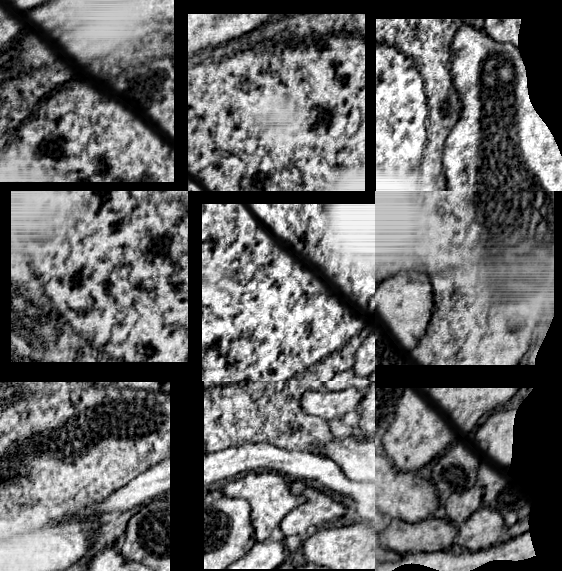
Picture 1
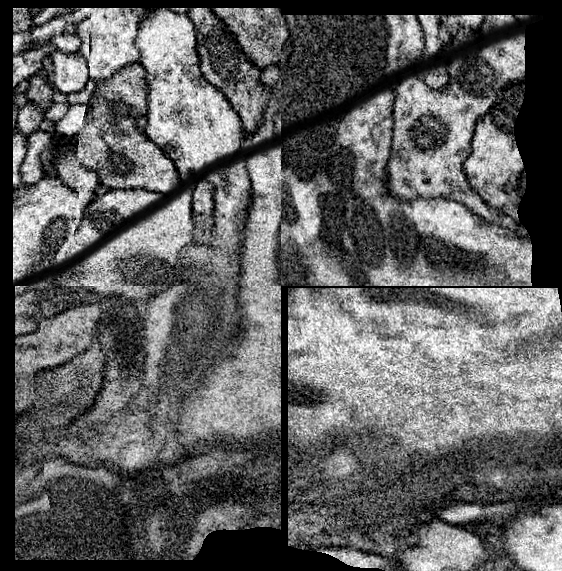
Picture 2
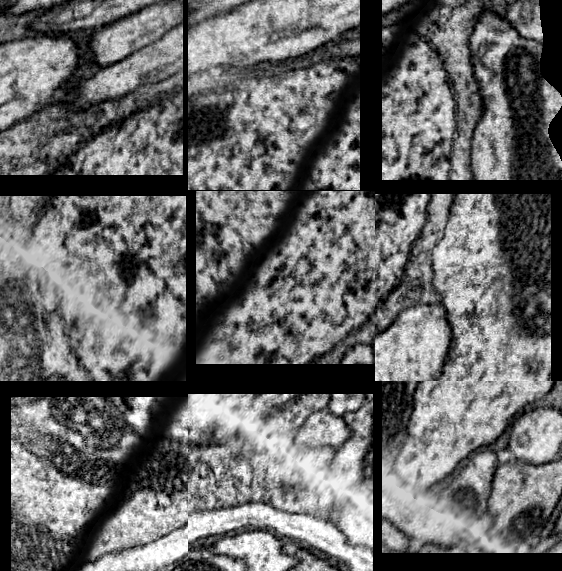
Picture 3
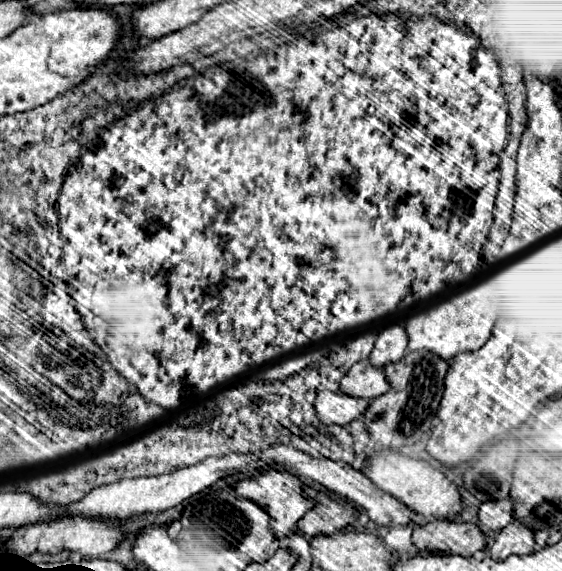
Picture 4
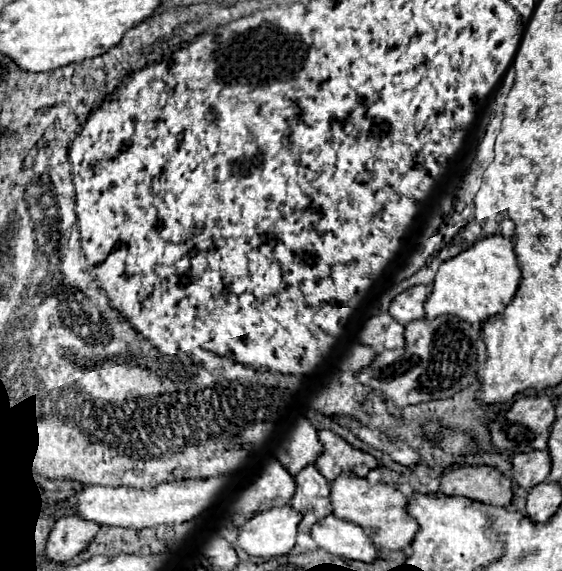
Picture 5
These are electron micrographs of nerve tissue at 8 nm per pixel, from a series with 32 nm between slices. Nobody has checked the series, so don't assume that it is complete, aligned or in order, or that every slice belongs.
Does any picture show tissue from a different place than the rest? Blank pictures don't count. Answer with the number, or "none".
2

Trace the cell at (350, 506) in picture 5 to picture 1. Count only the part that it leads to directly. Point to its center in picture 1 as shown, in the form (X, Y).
(357, 553)

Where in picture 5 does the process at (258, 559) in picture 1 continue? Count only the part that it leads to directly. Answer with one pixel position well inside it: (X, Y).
(272, 533)

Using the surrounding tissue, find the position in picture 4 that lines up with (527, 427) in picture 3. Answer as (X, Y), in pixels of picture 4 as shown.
(552, 415)

